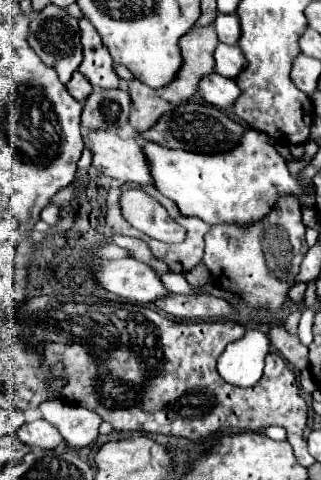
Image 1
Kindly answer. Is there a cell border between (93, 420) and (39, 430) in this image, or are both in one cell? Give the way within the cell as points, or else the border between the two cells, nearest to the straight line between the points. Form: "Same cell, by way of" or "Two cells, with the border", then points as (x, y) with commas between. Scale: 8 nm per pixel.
Two cells, with the border (43, 418), (45, 421), (48, 421), (49, 423), (51, 423), (51, 425), (54, 425), (58, 429), (59, 433), (65, 439), (65, 443)

